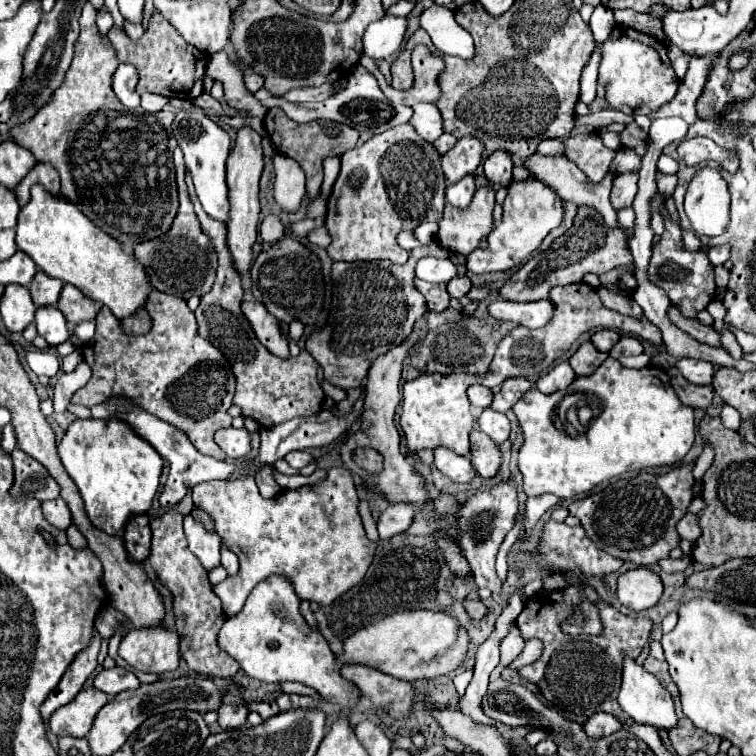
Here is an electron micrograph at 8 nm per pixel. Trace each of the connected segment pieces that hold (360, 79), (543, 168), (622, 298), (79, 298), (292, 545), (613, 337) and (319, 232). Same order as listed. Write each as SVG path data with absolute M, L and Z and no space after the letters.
M357 65L351 71L349 83L341 93L337 93L337 95L333 95L325 101L319 101L319 103L287 103L286 100L272 96L264 87L254 93L254 96L268 110L273 107L281 107L297 123L309 123L309 121L315 121L315 119L329 119L329 121L335 121L335 123L349 125L349 127L353 127L353 129L357 129L359 133L365 133L365 135L377 135L377 133L383 133L383 131L387 131L395 125L409 123L409 119L413 115L411 107L393 105L385 97L385 93L379 89L375 77L363 65Z
M537 153L531 155L531 157L525 161L525 167L527 167L531 173L535 173L539 181L551 185L551 187L557 191L557 195L559 195L561 199L573 201L573 203L577 203L577 205L589 205L589 207L597 209L597 211L603 215L603 219L605 219L607 225L619 227L617 217L615 217L615 209L613 209L611 203L609 203L609 191L611 191L611 181L613 181L613 175L611 175L611 173L607 173L607 175L603 177L603 181L595 185L595 183L591 183L591 181L587 179L587 175L583 175L583 171L579 171L579 167L577 167L575 163L567 161L563 155L561 155L561 157L541 157L541 155L537 155Z
M603 285L597 287L597 293L599 293L599 299L605 307L617 311L617 313L623 313L623 315L633 315L633 317L641 317L643 315L643 309L629 297L629 295L621 295L621 293L613 293L609 289L605 289Z
M65 285L61 291L61 297L57 301L57 309L65 315L69 327L75 327L83 321L95 319L97 311L101 309L101 303L95 303L93 299L87 299L83 293L79 293L77 287Z
M333 467L329 469L329 477L325 481L299 489L285 489L285 493L275 495L275 499L263 499L251 475L241 475L227 481L197 483L193 487L193 503L211 517L215 531L221 535L223 543L239 557L241 563L241 569L235 577L229 577L215 585L215 593L221 597L227 615L235 615L243 607L251 589L273 573L289 577L301 599L329 605L363 579L375 555L375 543L365 537L363 521L357 509L359 497L353 477L345 467Z
M603 329L603 331L597 331L593 333L591 337L591 343L599 349L599 351L609 351L617 341L619 341L619 333L617 331L611 331L611 329Z
M325 227L313 229L313 231L307 235L307 241L309 241L311 245L323 247L323 249L327 249L327 247L329 247L329 243L331 243L331 239L329 239L329 233L327 233L327 229L325 229Z

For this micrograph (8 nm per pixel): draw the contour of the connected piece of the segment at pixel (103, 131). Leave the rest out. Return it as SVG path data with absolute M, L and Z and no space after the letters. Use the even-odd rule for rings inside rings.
M87 3L83 7L81 13L81 31L79 31L79 39L75 43L75 59L71 61L71 67L67 69L67 75L59 87L59 91L55 91L55 95L51 95L51 103L47 103L47 107L39 109L27 123L23 123L23 127L13 127L11 129L11 139L27 149L33 151L37 161L45 161L51 163L59 177L61 177L61 195L75 203L101 231L105 231L107 235L111 235L117 241L145 241L145 239L153 239L163 235L169 227L171 221L177 213L179 201L177 201L177 185L175 185L175 167L171 163L171 151L177 147L175 135L171 131L167 131L167 127L159 125L157 119L161 121L173 121L173 111L162 110L159 113L147 113L145 109L141 109L143 113L133 113L133 111L123 111L119 113L119 109L123 107L119 103L119 99L115 97L113 89L111 89L111 77L119 65L115 51L109 43L109 39L99 37L97 33L97 25L95 25L95 15L97 11L93 9L91 3ZM101 109L111 109L111 111L103 111L103 115L91 115L91 113L99 113ZM91 115L91 119L87 119L87 123L83 123L83 119ZM121 199L127 199L127 207L121 209Z

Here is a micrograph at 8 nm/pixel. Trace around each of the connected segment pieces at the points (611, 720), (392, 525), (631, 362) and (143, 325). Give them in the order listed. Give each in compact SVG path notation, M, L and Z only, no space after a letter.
M595 713L593 717L587 719L583 729L589 739L601 739L605 735L613 735L615 731L619 731L621 721L611 713Z
M409 503L389 505L389 507L379 515L379 521L377 521L379 537L381 537L381 539L391 539L393 535L403 533L403 531L411 525L415 513L417 513L417 507L415 507L415 505L409 505Z
M642 353L641 355L635 357L621 356L619 358L619 361L624 367L637 368L637 369L649 366L650 360L651 360L650 356L648 356L645 353Z
M141 307L139 311L135 311L135 315L123 319L121 327L129 335L145 335L147 331L151 331L151 315L147 313L145 307Z

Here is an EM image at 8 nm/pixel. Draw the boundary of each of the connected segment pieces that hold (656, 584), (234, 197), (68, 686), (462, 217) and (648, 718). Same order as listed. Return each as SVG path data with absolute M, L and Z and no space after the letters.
M639 567L619 575L617 597L623 607L633 611L645 611L653 607L663 593L663 583L657 573L647 567Z
M239 129L233 153L227 159L227 187L229 187L229 203L231 215L227 219L227 247L231 257L235 259L235 271L245 277L253 263L253 243L257 237L259 225L259 177L263 173L263 153L261 153L261 137L253 129Z
M95 633L91 647L87 647L85 651L79 653L79 657L75 657L75 661L71 663L71 667L65 671L63 679L59 681L59 685L55 687L55 691L51 691L51 699L47 699L41 705L41 717L47 721L55 709L67 705L85 685L85 681L89 679L89 675L95 671L97 667L97 653L99 653L99 645L101 645L101 635Z
M485 185L479 187L473 195L469 207L459 209L445 205L443 219L439 221L437 243L451 253L469 255L477 249L481 237L487 237L493 229L493 213L495 207L495 187Z
M629 657L623 663L623 681L621 681L621 691L619 691L619 705L639 725L651 725L651 727L661 729L661 731L671 731L679 725L679 717L675 715L675 705L673 705L671 693L665 691L665 687L655 679L655 675L647 673L641 665L637 665Z

